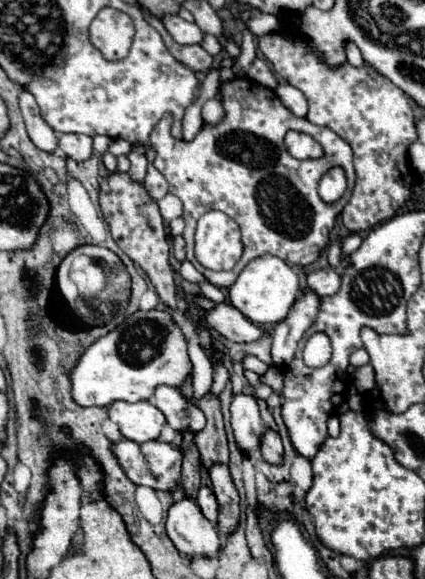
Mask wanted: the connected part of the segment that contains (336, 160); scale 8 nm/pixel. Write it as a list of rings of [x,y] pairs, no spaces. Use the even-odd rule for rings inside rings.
[[[245,77],[225,83],[221,91],[227,115],[217,127],[203,125],[197,137],[187,143],[171,135],[173,119],[171,113],[165,113],[163,119],[151,131],[149,143],[157,151],[155,167],[167,179],[169,193],[177,195],[183,203],[183,239],[187,243],[187,261],[191,261],[213,285],[229,289],[229,285],[233,285],[241,269],[253,257],[269,253],[283,259],[291,267],[307,267],[317,261],[323,247],[329,243],[329,231],[335,225],[335,217],[341,213],[341,209],[351,197],[355,185],[355,171],[351,147],[331,129],[295,117],[289,109],[285,109],[275,91],[261,87]],[[289,129],[309,133],[315,141],[323,145],[325,157],[305,161],[291,157],[283,143],[283,137]],[[333,165],[341,165],[345,169],[347,193],[339,203],[327,205],[321,201],[317,185],[319,179]],[[209,209],[227,213],[241,229],[243,255],[239,263],[229,271],[205,269],[193,255],[195,225],[199,217]]]

